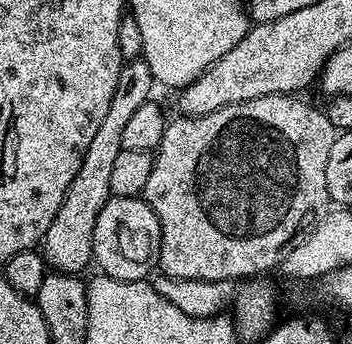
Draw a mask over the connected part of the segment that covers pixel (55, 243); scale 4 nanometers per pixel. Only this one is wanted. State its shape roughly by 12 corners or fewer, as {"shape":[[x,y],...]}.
{"shape":[[144,58],[122,65],[111,108],[43,239],[54,271],[93,262],[125,125],[155,83]]}

